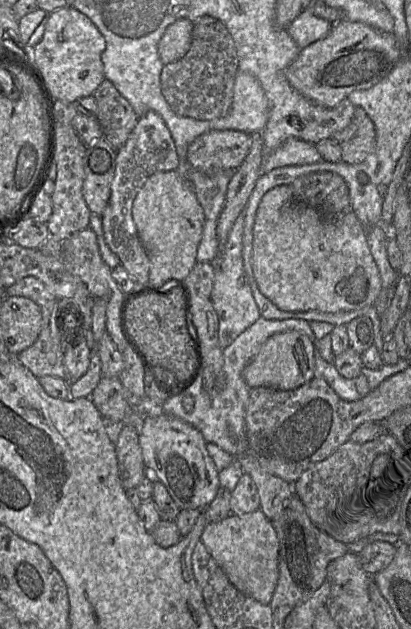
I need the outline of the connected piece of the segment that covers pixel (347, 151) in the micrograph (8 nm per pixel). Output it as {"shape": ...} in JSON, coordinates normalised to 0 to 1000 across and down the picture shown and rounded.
{"shape":[[[891,184],[871,199],[864,215],[827,229],[832,256],[847,261],[881,259],[915,234],[915,205],[908,192]]]}

